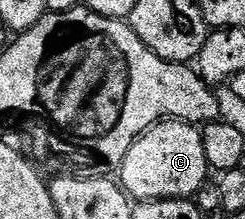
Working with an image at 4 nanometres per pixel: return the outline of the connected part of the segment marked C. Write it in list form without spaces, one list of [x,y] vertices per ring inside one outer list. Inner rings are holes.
[[[173,119],[155,124],[149,131],[143,133],[137,142],[133,142],[129,154],[125,154],[123,167],[117,172],[123,191],[127,193],[128,197],[139,202],[145,200],[181,200],[194,197],[199,189],[208,183],[209,176],[207,175],[209,175],[209,169],[205,158],[202,131],[196,125]]]

